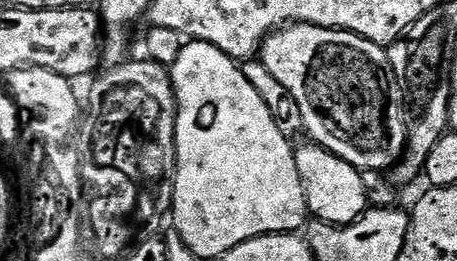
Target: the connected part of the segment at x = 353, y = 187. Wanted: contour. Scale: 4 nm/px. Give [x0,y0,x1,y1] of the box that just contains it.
[295,144,369,225]

